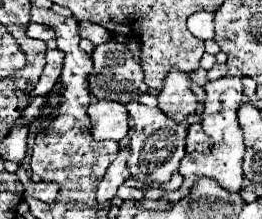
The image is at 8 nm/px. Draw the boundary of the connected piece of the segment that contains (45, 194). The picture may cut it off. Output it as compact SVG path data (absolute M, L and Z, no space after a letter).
M39 181L35 185L33 197L39 199L39 201L43 201L43 203L53 203L53 199L57 199L57 193L59 193L59 185L47 183L47 181Z

